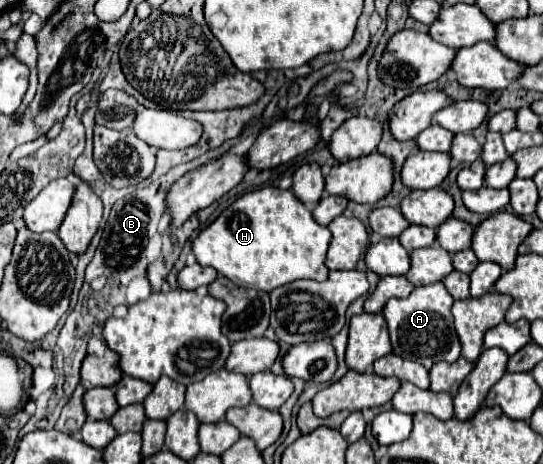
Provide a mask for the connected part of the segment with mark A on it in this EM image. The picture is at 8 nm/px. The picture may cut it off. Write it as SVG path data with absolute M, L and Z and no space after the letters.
M442 283L416 287L410 293L410 297L404 297L404 299L390 299L384 305L382 315L390 329L392 353L410 361L418 361L426 369L430 369L440 361L454 363L460 357L460 341L458 341L454 319L450 313L452 303L454 299Z

